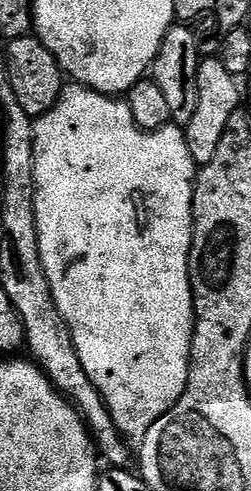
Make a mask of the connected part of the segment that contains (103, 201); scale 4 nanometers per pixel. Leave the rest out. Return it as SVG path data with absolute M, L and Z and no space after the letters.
M73 86L62 91L61 98L47 114L36 117L33 122L33 145L35 146L35 226L39 238L39 254L55 306L71 330L79 362L87 370L87 378L99 390L103 402L115 418L115 426L123 433L126 440L139 442L151 426L183 394L189 377L189 351L193 345L193 291L189 281L189 255L193 241L193 186L199 171L193 163L191 150L185 141L184 131L180 127L170 126L154 132L144 132L131 118L131 110L124 99L114 98L104 92L95 92L88 86Z

